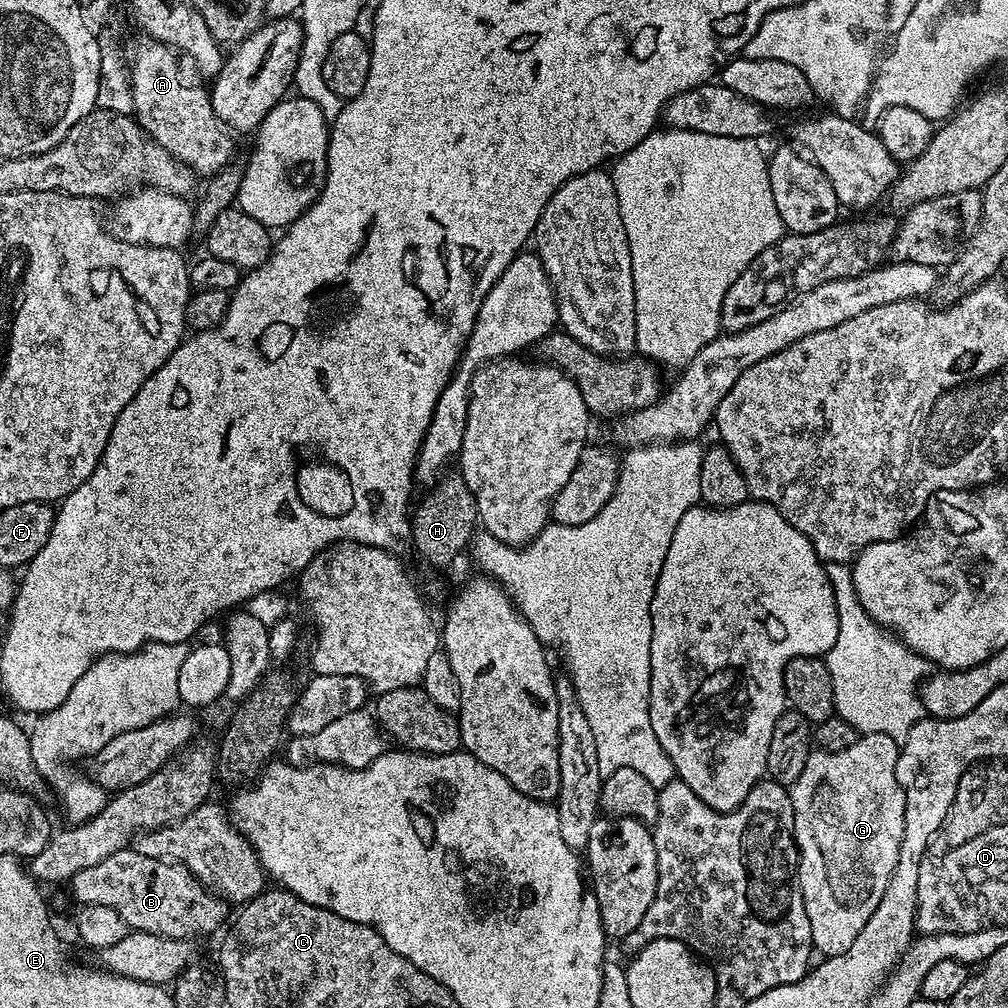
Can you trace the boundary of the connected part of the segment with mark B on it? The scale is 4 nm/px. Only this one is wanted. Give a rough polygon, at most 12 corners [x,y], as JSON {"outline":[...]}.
{"outline":[[130,846],[70,879],[77,905],[175,940],[219,933],[229,901]]}

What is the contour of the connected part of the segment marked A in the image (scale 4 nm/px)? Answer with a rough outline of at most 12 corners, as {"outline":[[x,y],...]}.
{"outline":[[144,38],[130,56],[134,119],[201,177],[233,133],[189,56]]}

